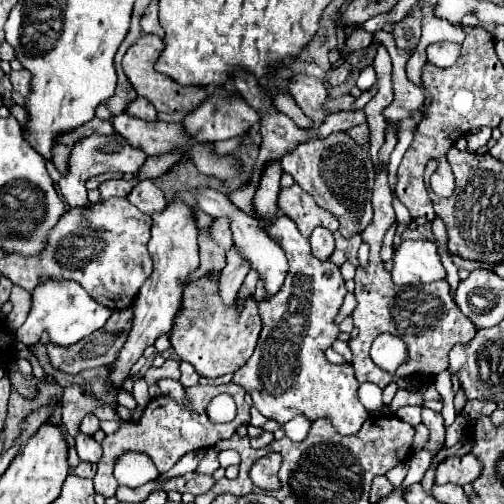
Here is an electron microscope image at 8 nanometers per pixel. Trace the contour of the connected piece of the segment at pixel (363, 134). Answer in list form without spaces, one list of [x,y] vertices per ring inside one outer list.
[[[362,123],[362,125],[356,125],[354,129],[350,129],[348,133],[350,133],[350,137],[354,137],[356,139],[356,143],[360,143],[360,145],[366,145],[368,143],[368,123]]]

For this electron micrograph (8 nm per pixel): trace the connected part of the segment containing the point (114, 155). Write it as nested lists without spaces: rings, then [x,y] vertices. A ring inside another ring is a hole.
[[[112,133],[112,135],[90,135],[90,137],[84,137],[80,141],[76,141],[76,145],[72,147],[70,151],[70,159],[68,159],[68,169],[66,173],[62,175],[60,179],[60,193],[62,197],[66,199],[66,203],[70,207],[84,207],[88,205],[88,197],[86,197],[86,187],[84,183],[94,177],[94,175],[102,175],[102,173],[132,173],[136,175],[140,165],[144,163],[146,155],[128,145],[128,141],[124,141],[124,137],[120,137],[118,133]]]

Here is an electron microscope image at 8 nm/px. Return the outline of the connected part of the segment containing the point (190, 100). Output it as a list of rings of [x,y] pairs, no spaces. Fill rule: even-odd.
[[[142,35],[124,55],[122,59],[122,69],[126,73],[126,77],[130,79],[130,83],[134,85],[136,93],[146,97],[158,113],[176,113],[176,111],[194,111],[206,97],[208,97],[208,91],[206,87],[200,87],[200,85],[180,85],[176,83],[172,77],[166,77],[164,73],[158,73],[154,69],[160,53],[164,51],[164,41],[158,37],[158,35]]]

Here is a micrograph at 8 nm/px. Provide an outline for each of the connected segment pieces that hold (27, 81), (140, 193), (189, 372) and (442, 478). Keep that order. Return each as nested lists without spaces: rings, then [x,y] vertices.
[[[26,69],[10,71],[10,81],[14,91],[18,91],[22,97],[28,97],[28,93],[32,91],[32,75]]]
[[[150,179],[140,181],[140,183],[130,191],[128,201],[130,201],[132,205],[136,205],[142,213],[148,213],[148,215],[152,215],[154,211],[164,209],[164,205],[166,205],[164,193],[162,193]]]
[[[180,361],[180,371],[182,371],[180,383],[182,383],[184,387],[192,387],[192,385],[196,385],[196,383],[198,383],[200,375],[196,373],[194,365],[190,365],[190,363],[186,363],[186,361]]]
[[[474,455],[470,459],[464,457],[446,457],[436,467],[436,483],[454,483],[454,485],[466,485],[472,483],[480,475],[480,461],[476,461]]]

